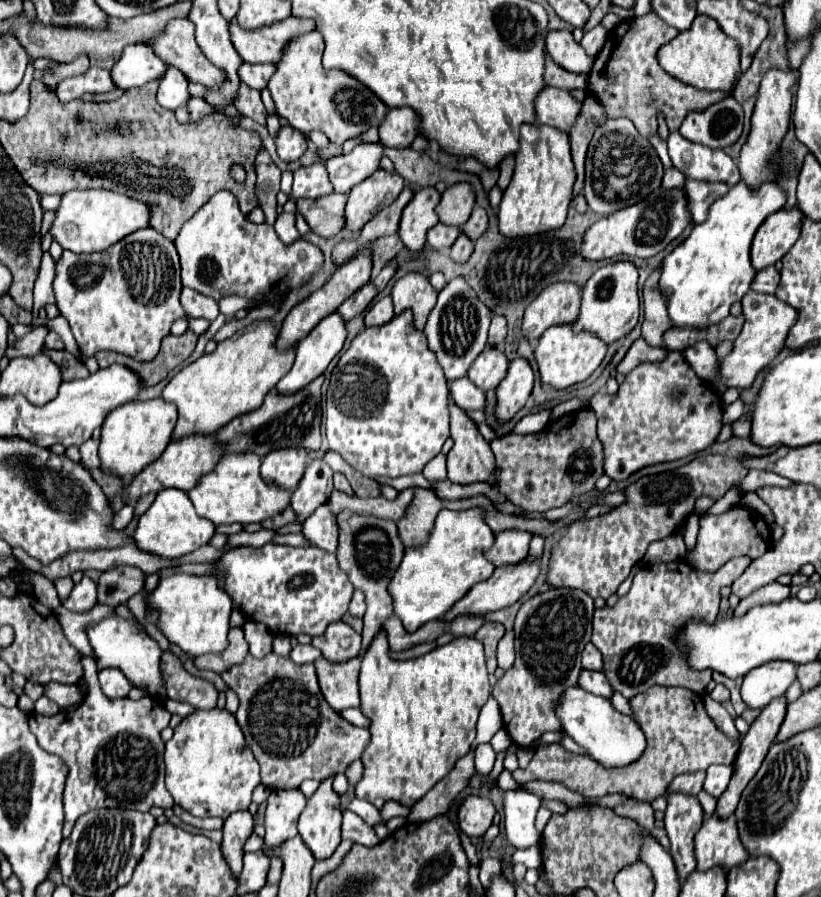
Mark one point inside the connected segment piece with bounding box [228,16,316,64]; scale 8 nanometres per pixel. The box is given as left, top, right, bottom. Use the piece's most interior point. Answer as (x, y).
(266, 44)

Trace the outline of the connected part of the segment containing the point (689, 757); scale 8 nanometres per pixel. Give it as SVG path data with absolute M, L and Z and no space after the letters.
M648 688L646 692L634 696L630 704L634 710L634 720L648 740L646 752L634 764L606 770L600 764L594 764L590 756L576 756L566 752L560 744L542 744L534 750L534 756L524 770L512 772L514 780L518 784L530 780L558 780L570 790L588 798L624 794L638 802L652 802L654 798L666 794L670 782L678 774L706 770L712 764L734 762L740 744L714 726L704 710L702 698L694 696L694 692L686 692L686 688Z

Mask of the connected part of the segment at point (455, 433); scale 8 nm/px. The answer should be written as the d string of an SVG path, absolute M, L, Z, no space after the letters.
M450 404L450 428L454 448L448 454L448 480L456 484L486 482L496 470L490 444L480 436L476 424Z

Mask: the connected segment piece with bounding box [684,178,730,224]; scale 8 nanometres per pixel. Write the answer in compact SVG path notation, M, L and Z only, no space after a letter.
M686 178L684 190L686 190L686 200L688 200L690 220L692 224L700 224L702 220L706 220L706 212L710 204L718 200L718 196L724 196L730 190L730 186L722 182L702 182L694 178Z

